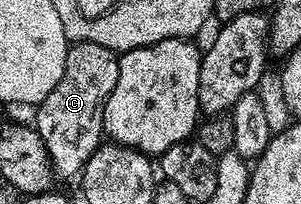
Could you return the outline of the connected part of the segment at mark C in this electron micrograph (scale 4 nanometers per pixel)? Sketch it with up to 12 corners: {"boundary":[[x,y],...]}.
{"boundary":[[75,42],[34,127],[57,177],[102,143],[120,56]]}

